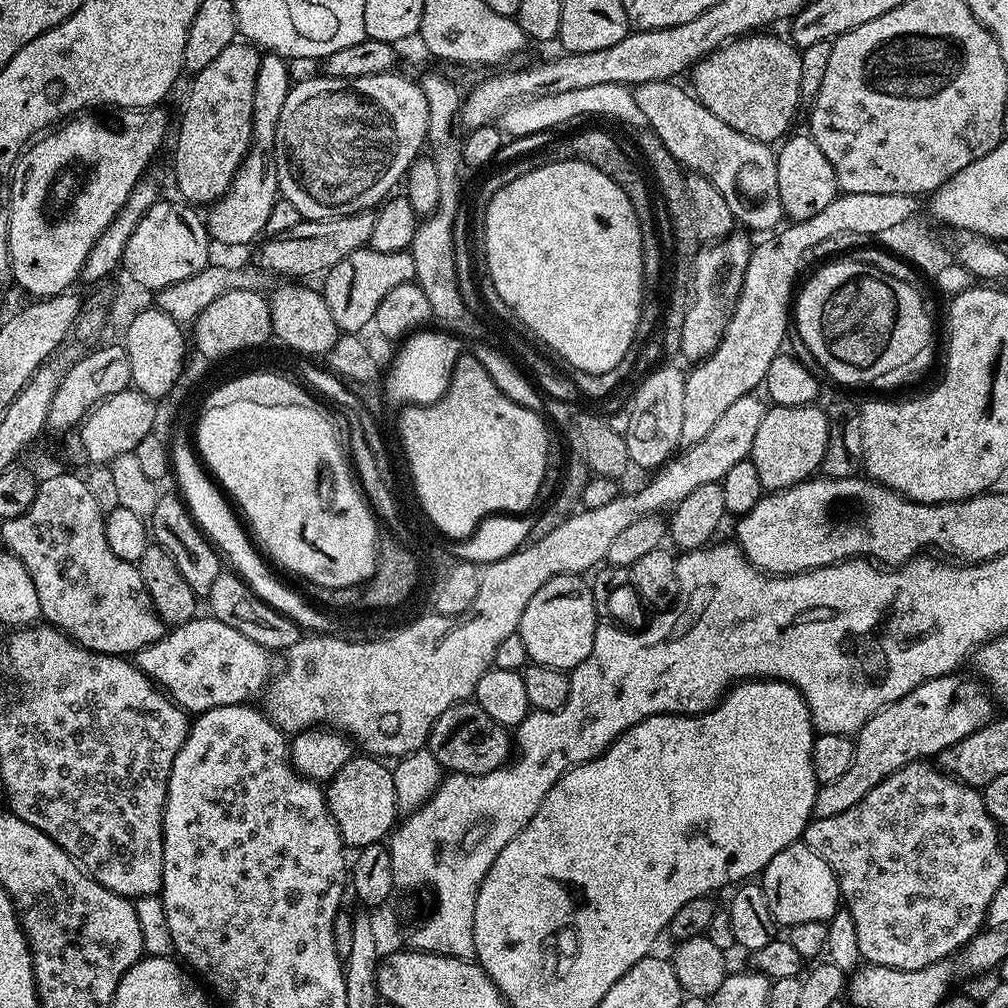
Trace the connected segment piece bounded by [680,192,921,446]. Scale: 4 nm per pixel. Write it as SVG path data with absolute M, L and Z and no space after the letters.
M837 194L830 206L818 210L814 218L789 223L789 228L784 226L765 235L765 240L753 247L740 297L736 299L728 325L724 327L724 337L709 356L697 363L700 365L692 373L689 371L685 375L681 445L702 442L702 438L714 430L718 418L726 414L728 407L734 406L738 398L753 395L763 385L770 362L781 355L783 348L780 347L788 328L790 332L790 305L797 287L796 271L800 263L805 263L808 248L822 242L822 238L834 238L834 234L847 232L876 238L882 230L919 217L920 203L910 194Z

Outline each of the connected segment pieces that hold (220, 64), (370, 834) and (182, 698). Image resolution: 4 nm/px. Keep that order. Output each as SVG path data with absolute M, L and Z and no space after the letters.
M248 42L226 46L210 66L191 77L192 89L176 136L176 188L192 206L211 206L227 192L252 144L254 82L262 52Z
M356 754L350 762L346 762L346 766L342 766L342 770L338 770L338 774L327 781L328 809L332 811L332 817L340 827L340 837L349 849L359 850L381 843L397 823L398 805L392 768L384 764L387 763L375 756Z
M215 618L200 619L187 620L184 624L173 627L162 639L140 649L134 656L135 666L189 714L199 714L218 706L255 701L252 699L260 691L260 695L265 691L270 680L268 671L272 668L272 660L268 657L271 656L269 649L258 646L258 642L246 638L246 634L238 634L238 630L234 630L234 626L226 626L226 622Z

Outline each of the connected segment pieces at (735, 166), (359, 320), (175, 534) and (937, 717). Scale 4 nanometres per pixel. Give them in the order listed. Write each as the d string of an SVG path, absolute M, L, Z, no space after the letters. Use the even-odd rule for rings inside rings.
M676 82L642 84L635 93L647 127L662 138L666 150L680 165L713 183L729 213L740 224L761 232L773 231L781 225L784 215L778 194L776 152L769 145L726 126L722 118L714 118L691 91L683 92Z
M365 246L346 254L338 266L334 266L323 277L322 295L326 306L330 306L337 329L344 334L360 334L363 328L376 319L378 302L394 290L394 286L413 283L416 279L414 258L411 251L379 252Z
M161 494L158 498L150 517L150 536L162 550L166 550L166 554L170 554L170 558L174 560L174 566L192 587L192 591L197 594L207 594L214 586L214 578L218 578L222 570L222 560L217 549L201 532L200 525L193 520L187 503L179 495L176 496Z
M960 675L939 676L933 680L922 682L922 686L910 690L910 694L898 698L898 702L875 712L866 722L866 726L862 726L860 731L855 733L856 757L850 770L846 770L846 774L842 774L842 778L817 787L815 819L830 818L834 814L842 814L842 810L850 810L850 806L862 802L862 798L866 798L866 794L870 794L870 790L874 790L874 786L881 784L890 774L902 770L902 766L923 761L925 758L939 757L942 750L953 748L958 742L962 742L962 738L974 734L982 726L989 724L994 718L994 712L992 712L994 700L989 689L979 679L971 680L968 676Z

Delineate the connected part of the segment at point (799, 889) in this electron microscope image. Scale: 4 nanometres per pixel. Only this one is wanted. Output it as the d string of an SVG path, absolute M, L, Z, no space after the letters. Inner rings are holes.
M802 842L786 846L786 850L778 850L778 854L770 858L770 862L762 873L762 887L766 906L770 908L770 914L777 925L791 926L798 922L828 922L835 914L836 907L841 907L842 904L840 887L834 870L830 870L830 866L826 866L826 862L822 862L822 858L818 858L818 854L814 854L814 850L810 850L810 846Z

